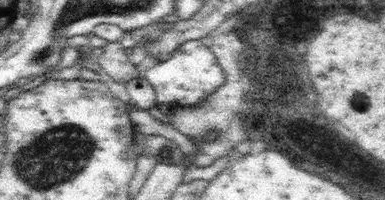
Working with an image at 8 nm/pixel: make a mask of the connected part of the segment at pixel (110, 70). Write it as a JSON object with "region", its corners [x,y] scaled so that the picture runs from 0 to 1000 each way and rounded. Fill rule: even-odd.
{"region":[[[281,215],[268,250],[249,295],[255,350],[278,365],[306,415],[332,415],[351,380],[351,340],[327,280],[325,240],[312,215]]]}

